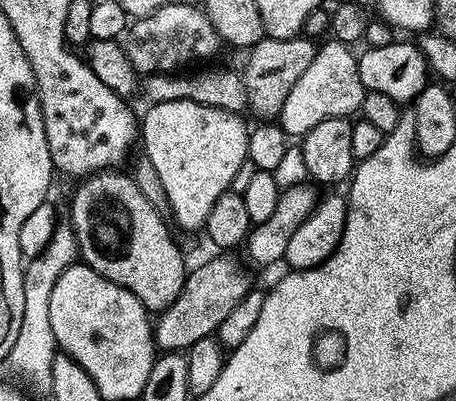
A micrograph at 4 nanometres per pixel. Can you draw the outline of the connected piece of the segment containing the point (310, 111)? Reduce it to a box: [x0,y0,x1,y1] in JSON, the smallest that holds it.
[278,42,365,133]

